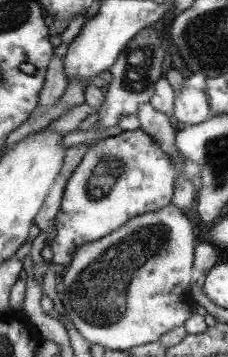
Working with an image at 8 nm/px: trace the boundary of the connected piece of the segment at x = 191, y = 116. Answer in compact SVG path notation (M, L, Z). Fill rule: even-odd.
M183 82L174 94L172 115L176 126L177 122L195 125L210 118L207 98L202 90L196 90Z

